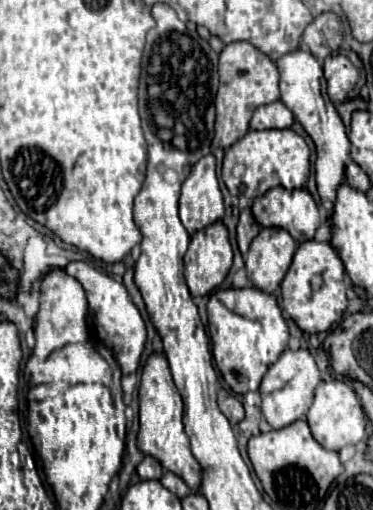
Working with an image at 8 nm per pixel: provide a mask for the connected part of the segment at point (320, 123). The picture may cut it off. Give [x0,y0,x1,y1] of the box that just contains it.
[276,49,350,215]

